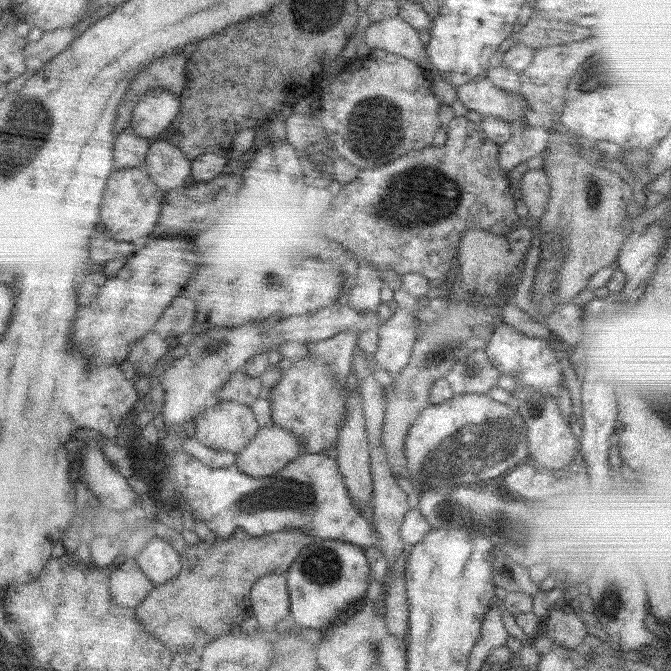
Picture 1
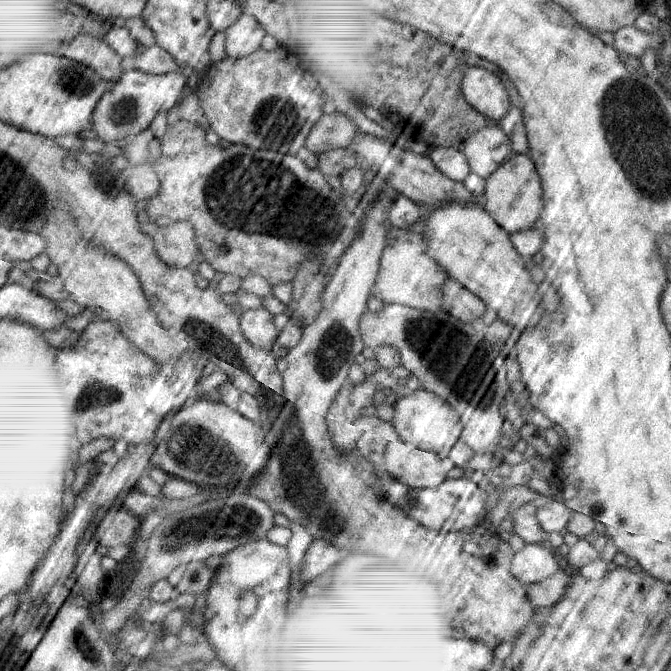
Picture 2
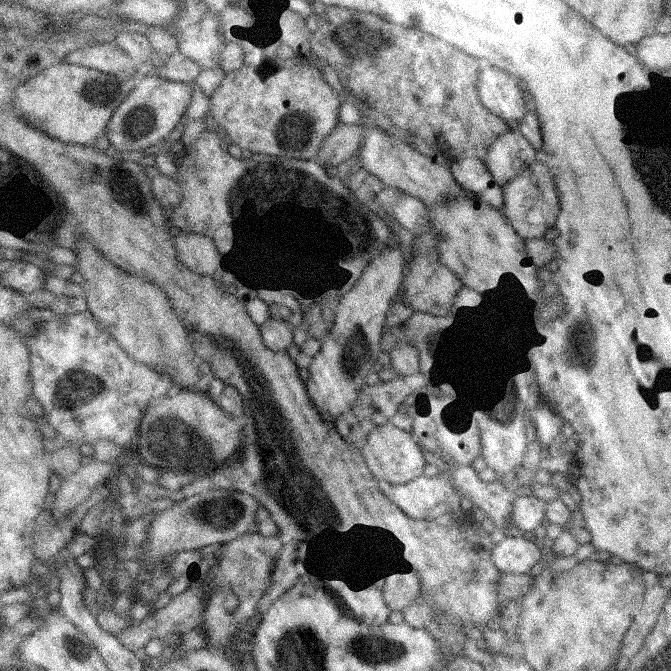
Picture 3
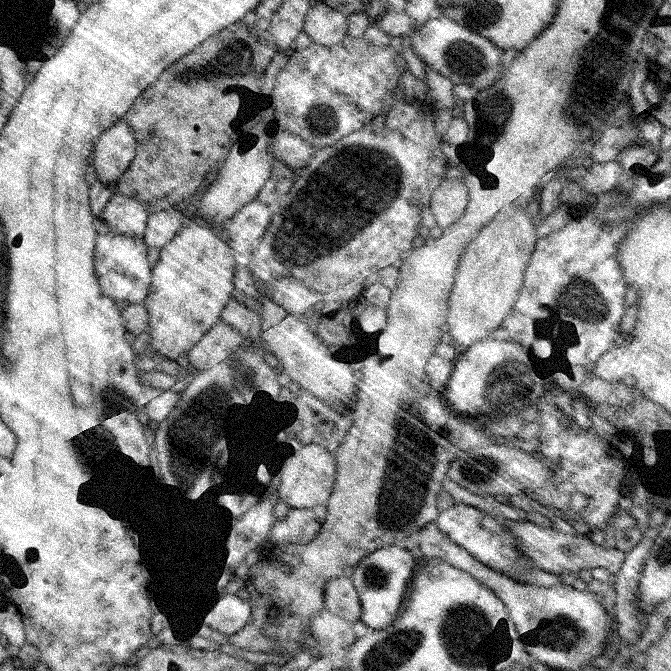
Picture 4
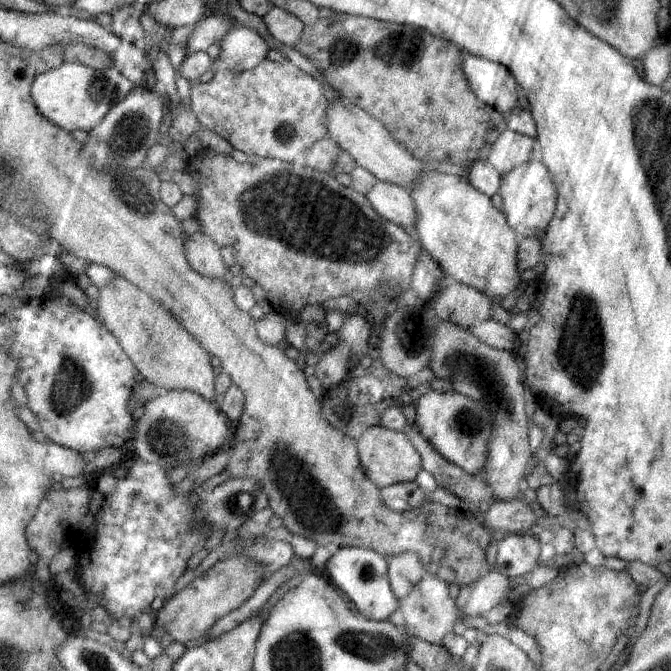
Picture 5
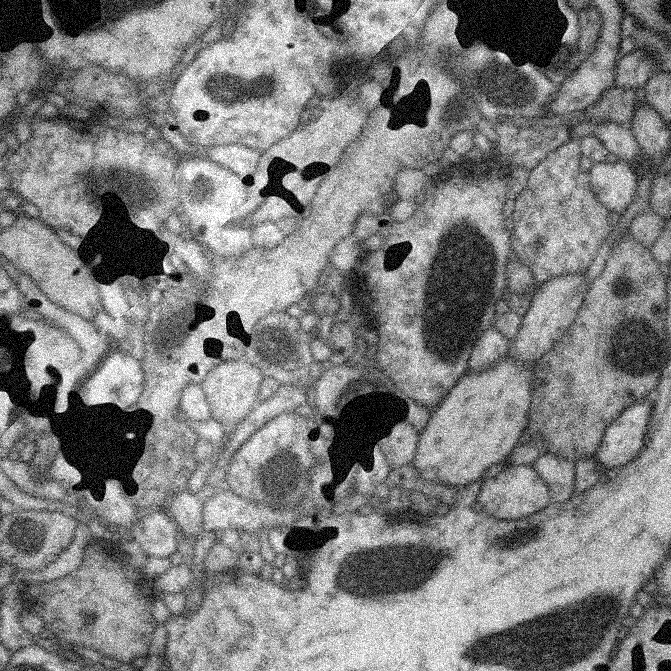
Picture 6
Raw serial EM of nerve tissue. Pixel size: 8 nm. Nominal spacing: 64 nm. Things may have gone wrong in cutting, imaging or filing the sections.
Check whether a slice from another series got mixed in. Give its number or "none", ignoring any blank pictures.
none

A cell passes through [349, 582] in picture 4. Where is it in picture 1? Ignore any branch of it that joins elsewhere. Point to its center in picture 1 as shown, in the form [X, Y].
[270, 598]

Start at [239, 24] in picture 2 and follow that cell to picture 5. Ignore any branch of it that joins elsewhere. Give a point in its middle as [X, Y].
[242, 50]

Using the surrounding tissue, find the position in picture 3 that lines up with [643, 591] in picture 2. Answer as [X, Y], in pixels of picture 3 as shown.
[624, 583]

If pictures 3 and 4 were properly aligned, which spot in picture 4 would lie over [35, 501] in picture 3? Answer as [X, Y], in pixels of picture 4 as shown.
[657, 393]

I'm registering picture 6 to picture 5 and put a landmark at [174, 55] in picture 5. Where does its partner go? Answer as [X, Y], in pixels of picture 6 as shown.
[601, 125]

